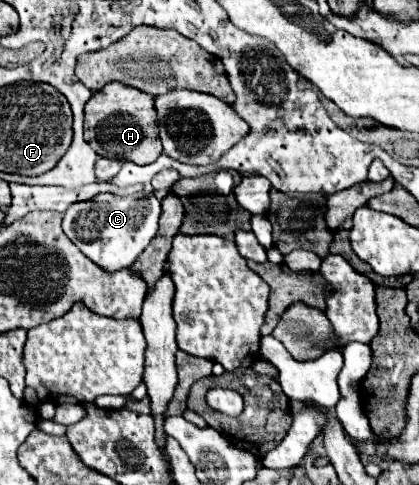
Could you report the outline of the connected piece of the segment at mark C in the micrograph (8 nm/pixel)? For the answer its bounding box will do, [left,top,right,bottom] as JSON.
[62,191,162,271]

